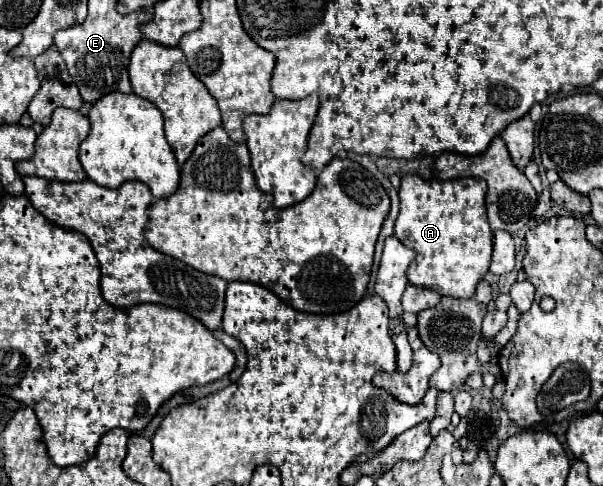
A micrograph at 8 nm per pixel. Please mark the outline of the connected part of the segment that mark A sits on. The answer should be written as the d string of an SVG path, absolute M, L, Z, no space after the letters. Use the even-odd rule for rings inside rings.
M402 176L402 186L400 186L400 214L394 226L394 236L406 246L412 248L416 252L414 262L408 266L408 280L420 288L432 288L442 296L452 296L452 298L472 298L476 284L482 280L482 276L488 272L490 266L490 256L492 256L492 230L488 226L488 218L486 218L486 182L478 180L478 178L456 178L456 180L422 180L420 176Z

